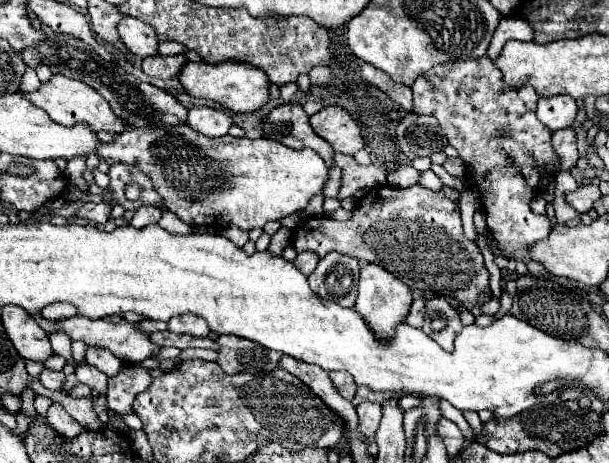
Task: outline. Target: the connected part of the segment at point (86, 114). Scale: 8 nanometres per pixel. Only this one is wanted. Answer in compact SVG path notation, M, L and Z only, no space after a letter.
M56 74L48 82L42 82L40 88L34 92L22 92L22 90L18 90L18 92L22 96L26 96L38 108L44 108L58 124L76 124L78 120L86 120L90 124L90 128L94 128L94 132L108 130L112 134L118 134L118 132L126 130L126 124L122 120L118 120L118 116L114 116L114 112L110 110L106 100L94 88L84 84L82 80L74 80L74 78Z

